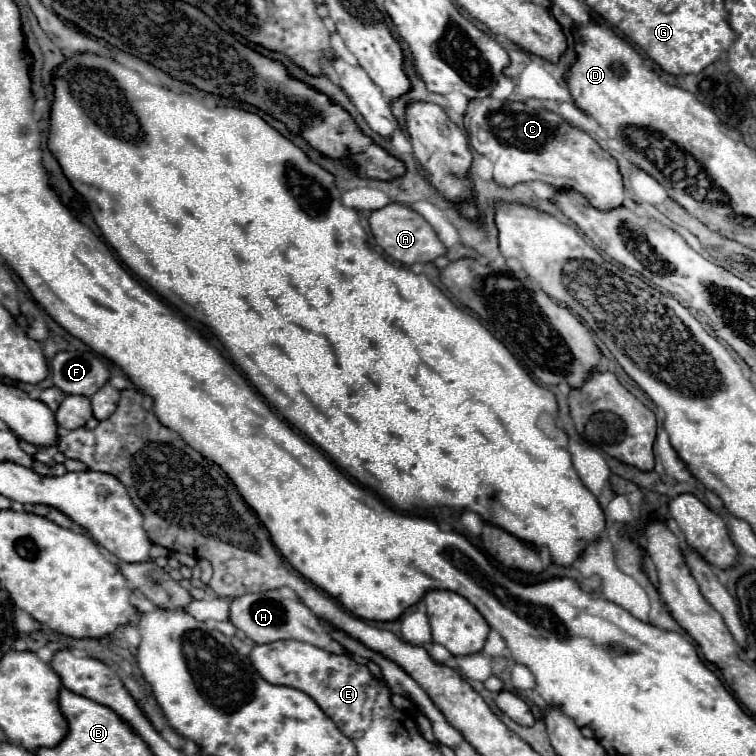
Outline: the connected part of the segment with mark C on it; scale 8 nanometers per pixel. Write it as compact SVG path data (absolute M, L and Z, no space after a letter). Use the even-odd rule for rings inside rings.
M483 98L477 102L469 104L469 142L471 146L487 156L493 162L493 178L499 186L505 188L513 188L515 184L521 182L545 182L549 186L553 186L555 190L573 190L583 194L589 204L597 210L615 210L619 206L623 206L625 202L625 184L623 184L623 176L619 172L619 164L617 160L605 152L597 140L593 140L587 132L571 126L569 122L565 122L559 114L549 112L545 108L531 108L525 102L511 102L511 100L495 100L495 98ZM497 114L503 114L503 122L493 122L493 118Z

